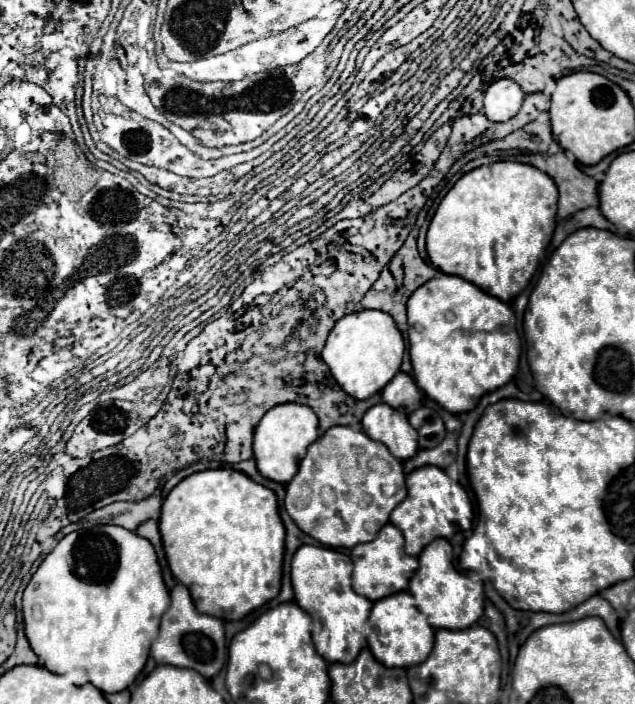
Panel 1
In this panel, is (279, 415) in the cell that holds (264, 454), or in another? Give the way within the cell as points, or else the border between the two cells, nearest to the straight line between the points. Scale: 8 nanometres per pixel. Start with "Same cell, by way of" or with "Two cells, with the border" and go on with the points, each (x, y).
Same cell, by way of (272, 435)

